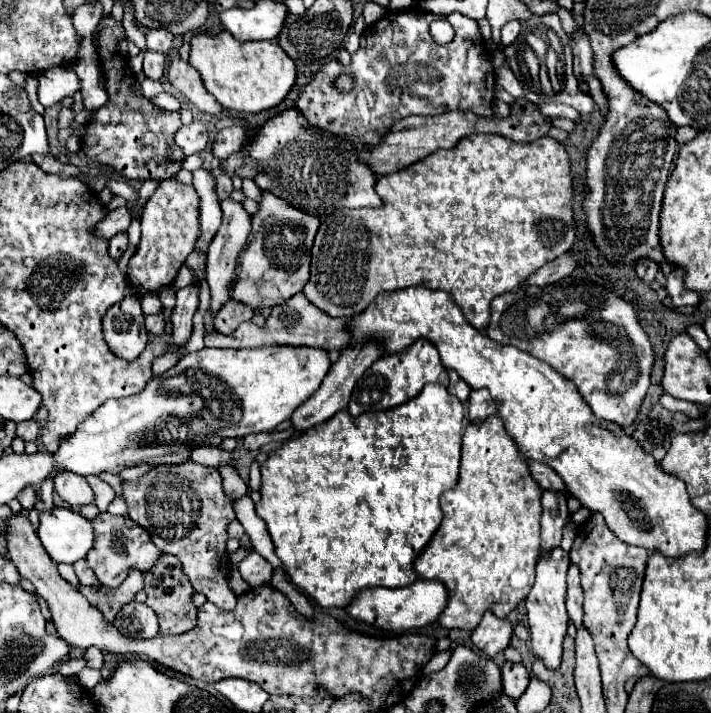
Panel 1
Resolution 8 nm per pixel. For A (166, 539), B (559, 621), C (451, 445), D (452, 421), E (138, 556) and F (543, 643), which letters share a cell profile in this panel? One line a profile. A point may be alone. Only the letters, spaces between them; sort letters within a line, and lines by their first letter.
A
B F
C D
E

